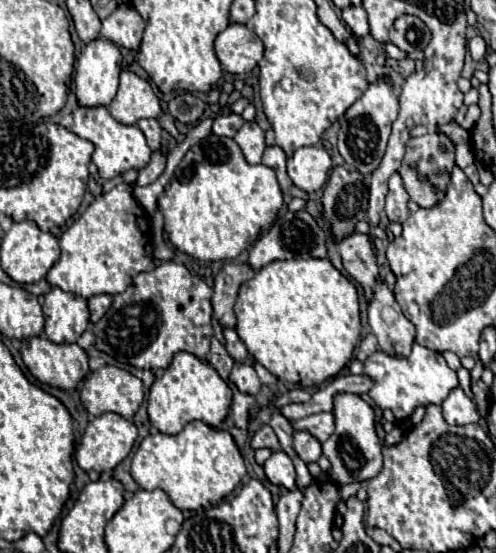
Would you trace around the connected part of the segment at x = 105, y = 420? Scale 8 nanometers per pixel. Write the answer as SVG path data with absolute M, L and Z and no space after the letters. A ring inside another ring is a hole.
M112 412L102 414L88 424L88 428L86 428L86 432L80 440L80 446L76 450L76 462L86 472L94 470L94 472L100 474L100 472L112 470L130 454L136 436L138 436L138 430L136 430L132 420L126 420L126 418L122 418L118 414L112 414Z

